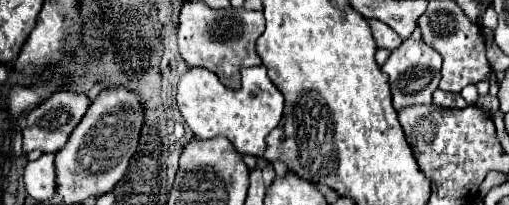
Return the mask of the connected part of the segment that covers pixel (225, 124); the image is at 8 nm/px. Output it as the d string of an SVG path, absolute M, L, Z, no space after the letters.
M263 65L243 69L239 89L225 87L209 69L191 67L179 81L177 105L195 137L227 137L241 155L261 157L265 151L265 137L281 121L283 93L267 77Z

